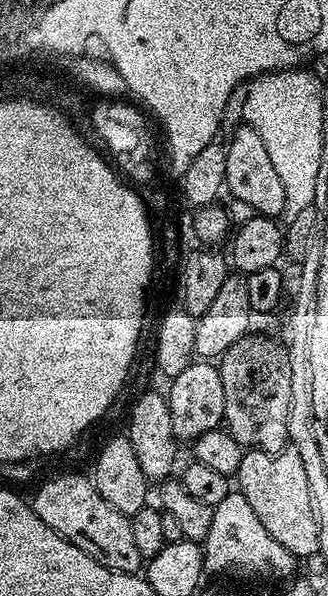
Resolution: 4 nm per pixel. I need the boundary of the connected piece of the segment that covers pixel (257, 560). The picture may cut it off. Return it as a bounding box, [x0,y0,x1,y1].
[203,490,295,580]

